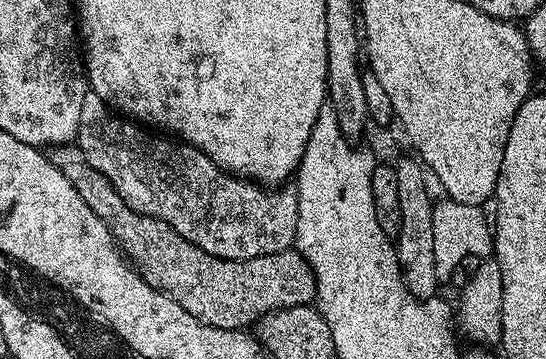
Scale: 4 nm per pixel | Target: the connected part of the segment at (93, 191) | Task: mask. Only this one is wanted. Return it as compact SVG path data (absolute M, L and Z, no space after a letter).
M68 143L54 146L50 150L49 160L58 167L61 175L65 175L65 179L69 179L69 183L73 183L73 187L77 187L81 199L85 199L85 203L89 203L91 210L107 224L107 229L115 237L123 256L142 275L145 283L149 283L149 287L173 298L181 308L189 311L189 315L193 315L193 319L197 319L200 325L218 329L246 330L254 326L255 322L262 319L266 313L275 313L279 309L288 309L298 305L309 305L315 301L315 276L309 263L294 248L244 261L211 257L205 251L201 251L201 247L189 243L189 239L177 235L177 231L173 231L169 223L159 221L155 217L146 217L143 213L134 213L121 199L121 195L117 195L109 179L105 179L101 171L89 167L78 144Z

